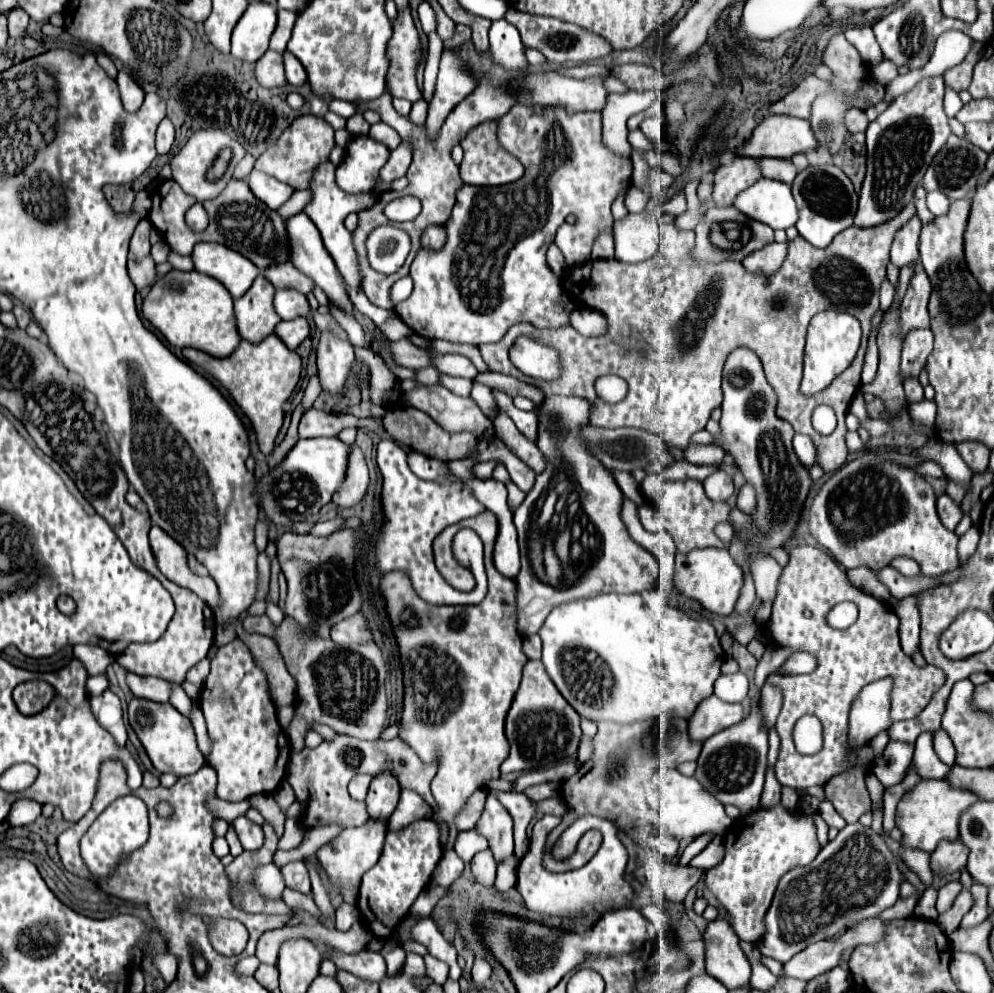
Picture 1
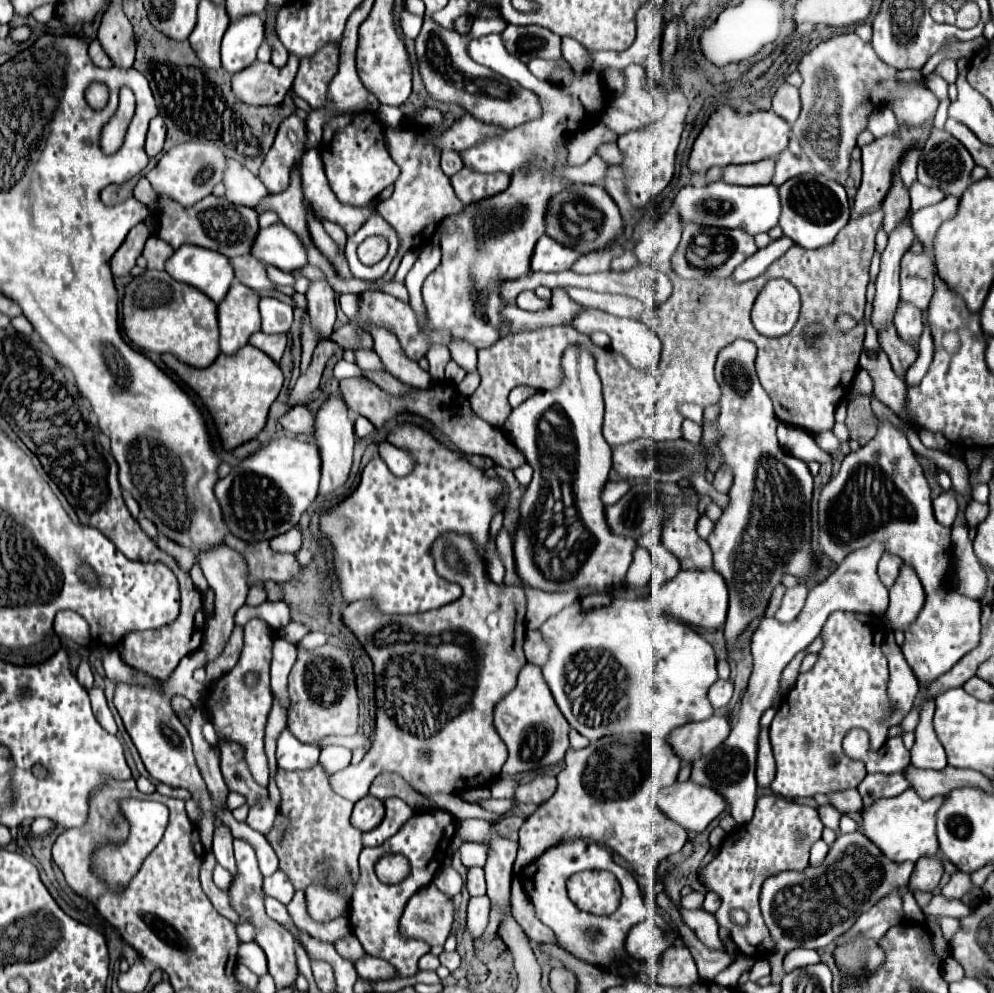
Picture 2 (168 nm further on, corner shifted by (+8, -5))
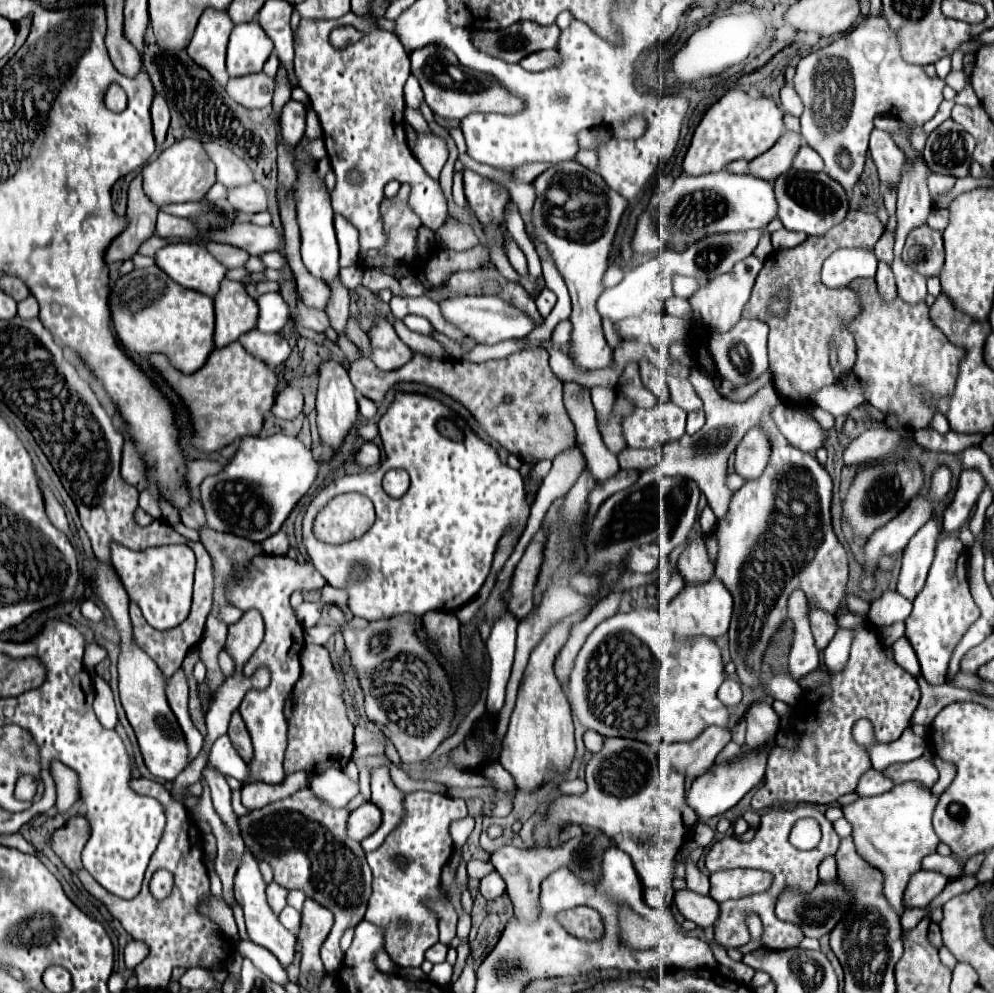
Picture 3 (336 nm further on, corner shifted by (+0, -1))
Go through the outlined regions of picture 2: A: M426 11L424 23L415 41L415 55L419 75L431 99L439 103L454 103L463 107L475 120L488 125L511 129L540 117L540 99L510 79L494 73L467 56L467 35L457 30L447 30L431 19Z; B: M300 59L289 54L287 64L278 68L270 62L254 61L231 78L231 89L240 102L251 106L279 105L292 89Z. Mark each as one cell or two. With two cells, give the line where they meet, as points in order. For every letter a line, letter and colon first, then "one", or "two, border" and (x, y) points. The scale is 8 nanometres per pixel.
A: one
B: one

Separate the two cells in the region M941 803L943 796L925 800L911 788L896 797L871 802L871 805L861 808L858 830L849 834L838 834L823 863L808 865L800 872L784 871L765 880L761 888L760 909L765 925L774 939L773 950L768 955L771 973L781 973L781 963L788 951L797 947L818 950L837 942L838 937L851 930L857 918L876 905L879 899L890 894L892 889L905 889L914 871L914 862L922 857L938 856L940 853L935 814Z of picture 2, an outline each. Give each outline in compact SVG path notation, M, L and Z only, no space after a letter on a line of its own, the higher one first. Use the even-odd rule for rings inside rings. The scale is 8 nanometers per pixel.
M906 789L896 797L881 798L863 806L860 811L861 823L858 831L871 840L880 853L894 863L903 863L908 860L917 862L922 857L938 856L939 842L936 834L936 811L943 803L943 796L923 799L915 790Z
M855 830L849 834L838 834L837 840L834 841L833 846L830 846L825 860L820 865L808 865L800 872L784 871L765 880L761 888L760 909L765 925L774 939L773 950L768 955L771 973L781 973L781 963L788 951L797 947L818 950L820 947L837 942L838 937L842 937L846 931L851 930L857 918L876 905L879 899L890 894L892 889L905 889L913 871L912 860L894 863L886 859L879 848L871 843L871 840Z

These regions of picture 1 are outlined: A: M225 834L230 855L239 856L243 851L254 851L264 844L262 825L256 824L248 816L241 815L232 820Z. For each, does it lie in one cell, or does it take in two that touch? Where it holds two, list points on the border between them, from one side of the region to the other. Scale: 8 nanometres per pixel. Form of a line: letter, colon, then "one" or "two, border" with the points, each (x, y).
A: two, border (230, 824), (237, 837), (244, 850)

